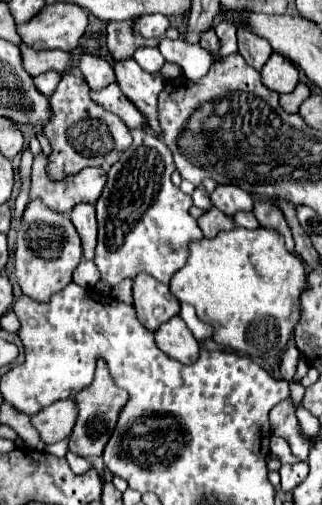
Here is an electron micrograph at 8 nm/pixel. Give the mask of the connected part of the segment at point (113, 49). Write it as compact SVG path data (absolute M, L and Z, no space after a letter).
M131 20L127 24L107 24L107 46L111 56L115 56L117 60L131 58L135 50L141 46L149 46L149 48L159 46L157 38L143 40L143 38L131 36L131 24L133 24Z

